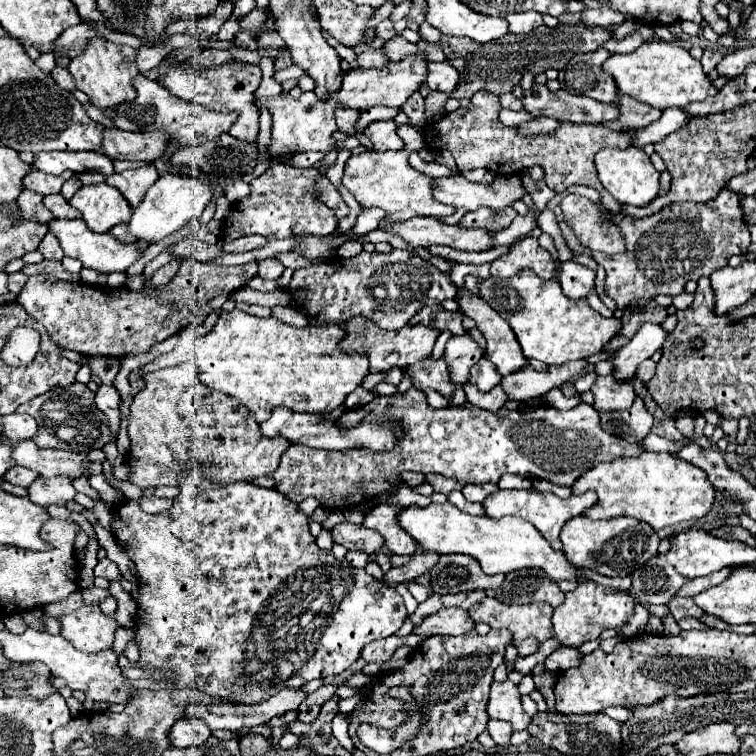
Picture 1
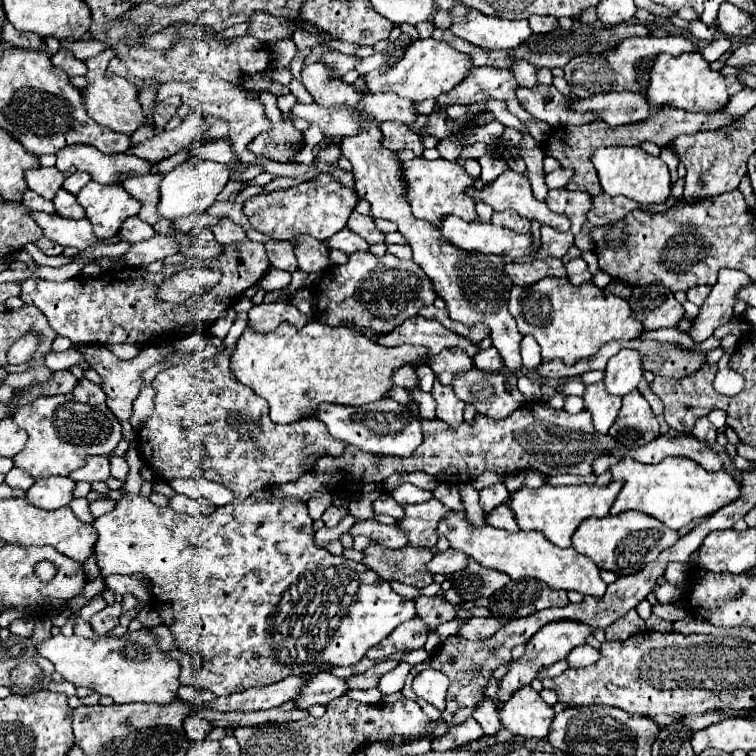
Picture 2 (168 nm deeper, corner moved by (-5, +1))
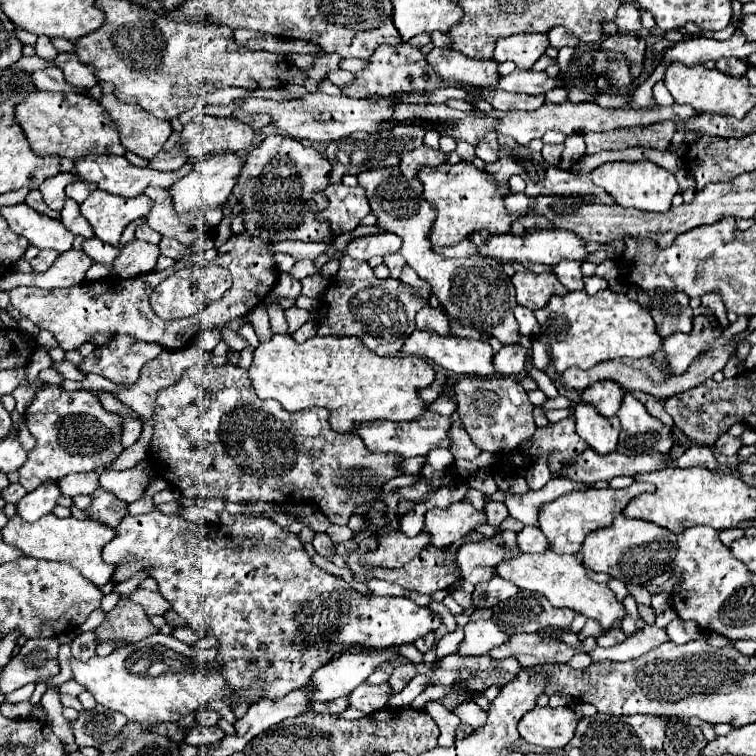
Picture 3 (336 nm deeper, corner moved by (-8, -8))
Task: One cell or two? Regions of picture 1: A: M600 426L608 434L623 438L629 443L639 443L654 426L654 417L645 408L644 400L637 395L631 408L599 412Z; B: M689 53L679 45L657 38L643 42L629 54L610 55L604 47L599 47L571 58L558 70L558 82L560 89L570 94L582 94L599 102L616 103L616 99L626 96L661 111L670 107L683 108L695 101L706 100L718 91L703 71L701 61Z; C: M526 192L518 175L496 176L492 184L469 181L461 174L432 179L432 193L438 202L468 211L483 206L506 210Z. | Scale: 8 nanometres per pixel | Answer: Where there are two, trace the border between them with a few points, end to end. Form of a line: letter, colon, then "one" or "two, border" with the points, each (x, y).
A: one
B: two, border (609, 54), (601, 65), (601, 69), (612, 77), (616, 87), (616, 98)
C: one

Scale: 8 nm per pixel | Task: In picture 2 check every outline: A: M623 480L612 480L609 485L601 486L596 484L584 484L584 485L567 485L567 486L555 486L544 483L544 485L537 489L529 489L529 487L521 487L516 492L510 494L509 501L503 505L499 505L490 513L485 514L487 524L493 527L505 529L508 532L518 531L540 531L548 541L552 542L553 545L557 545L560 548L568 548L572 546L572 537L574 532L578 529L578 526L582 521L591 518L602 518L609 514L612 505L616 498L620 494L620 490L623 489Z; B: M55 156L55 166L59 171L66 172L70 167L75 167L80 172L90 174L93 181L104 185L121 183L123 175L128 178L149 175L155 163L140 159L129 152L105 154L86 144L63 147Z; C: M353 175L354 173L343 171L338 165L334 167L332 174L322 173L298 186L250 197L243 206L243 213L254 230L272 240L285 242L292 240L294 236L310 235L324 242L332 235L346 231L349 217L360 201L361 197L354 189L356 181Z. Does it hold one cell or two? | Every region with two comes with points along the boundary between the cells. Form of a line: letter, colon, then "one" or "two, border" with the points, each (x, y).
A: two, border (506, 503), (513, 512), (520, 530)
B: one
C: two, border (330, 174), (341, 184), (353, 189)

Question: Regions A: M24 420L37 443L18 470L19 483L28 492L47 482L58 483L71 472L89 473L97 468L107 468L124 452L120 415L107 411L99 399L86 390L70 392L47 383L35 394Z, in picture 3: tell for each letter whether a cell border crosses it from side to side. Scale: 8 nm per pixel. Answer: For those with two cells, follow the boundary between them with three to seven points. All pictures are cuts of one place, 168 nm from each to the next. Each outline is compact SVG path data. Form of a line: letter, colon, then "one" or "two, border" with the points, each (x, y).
A: one

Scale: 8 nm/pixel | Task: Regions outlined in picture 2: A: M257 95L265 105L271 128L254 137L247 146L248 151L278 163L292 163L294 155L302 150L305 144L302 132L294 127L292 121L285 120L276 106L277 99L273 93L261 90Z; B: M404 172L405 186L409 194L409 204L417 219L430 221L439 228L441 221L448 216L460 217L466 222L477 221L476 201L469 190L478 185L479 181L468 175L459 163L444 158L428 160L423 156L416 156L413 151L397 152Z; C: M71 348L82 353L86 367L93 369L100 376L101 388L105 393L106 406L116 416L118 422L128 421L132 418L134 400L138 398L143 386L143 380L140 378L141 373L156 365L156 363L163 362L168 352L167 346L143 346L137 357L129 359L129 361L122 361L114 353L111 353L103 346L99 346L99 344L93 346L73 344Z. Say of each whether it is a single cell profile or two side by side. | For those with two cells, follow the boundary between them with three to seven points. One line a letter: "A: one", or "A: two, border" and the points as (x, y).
A: one
B: one
C: one

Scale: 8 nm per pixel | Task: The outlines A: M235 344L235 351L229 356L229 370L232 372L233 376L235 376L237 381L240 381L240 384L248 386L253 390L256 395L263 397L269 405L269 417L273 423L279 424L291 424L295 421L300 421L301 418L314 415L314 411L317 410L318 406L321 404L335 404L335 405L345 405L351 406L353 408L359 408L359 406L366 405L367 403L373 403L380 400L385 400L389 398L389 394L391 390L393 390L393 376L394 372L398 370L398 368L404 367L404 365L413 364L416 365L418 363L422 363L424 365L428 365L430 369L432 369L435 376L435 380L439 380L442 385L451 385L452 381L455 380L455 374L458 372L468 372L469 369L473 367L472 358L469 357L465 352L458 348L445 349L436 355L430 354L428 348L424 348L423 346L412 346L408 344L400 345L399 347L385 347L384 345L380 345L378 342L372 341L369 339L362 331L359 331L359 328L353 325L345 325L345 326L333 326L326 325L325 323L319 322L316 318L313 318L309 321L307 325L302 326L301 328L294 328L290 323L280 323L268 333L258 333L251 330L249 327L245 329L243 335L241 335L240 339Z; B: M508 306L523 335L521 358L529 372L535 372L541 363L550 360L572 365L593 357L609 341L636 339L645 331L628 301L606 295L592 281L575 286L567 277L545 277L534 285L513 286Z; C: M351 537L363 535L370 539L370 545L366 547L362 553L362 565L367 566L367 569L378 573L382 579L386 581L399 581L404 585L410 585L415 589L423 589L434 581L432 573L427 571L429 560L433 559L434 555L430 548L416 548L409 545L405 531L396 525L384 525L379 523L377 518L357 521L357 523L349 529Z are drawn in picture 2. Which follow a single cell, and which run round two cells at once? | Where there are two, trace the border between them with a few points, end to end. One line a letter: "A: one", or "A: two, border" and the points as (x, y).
A: one
B: two, border (523, 336), (528, 334), (536, 341), (543, 361)
C: two, border (371, 541), (373, 540), (388, 548), (401, 548), (404, 545), (408, 545)

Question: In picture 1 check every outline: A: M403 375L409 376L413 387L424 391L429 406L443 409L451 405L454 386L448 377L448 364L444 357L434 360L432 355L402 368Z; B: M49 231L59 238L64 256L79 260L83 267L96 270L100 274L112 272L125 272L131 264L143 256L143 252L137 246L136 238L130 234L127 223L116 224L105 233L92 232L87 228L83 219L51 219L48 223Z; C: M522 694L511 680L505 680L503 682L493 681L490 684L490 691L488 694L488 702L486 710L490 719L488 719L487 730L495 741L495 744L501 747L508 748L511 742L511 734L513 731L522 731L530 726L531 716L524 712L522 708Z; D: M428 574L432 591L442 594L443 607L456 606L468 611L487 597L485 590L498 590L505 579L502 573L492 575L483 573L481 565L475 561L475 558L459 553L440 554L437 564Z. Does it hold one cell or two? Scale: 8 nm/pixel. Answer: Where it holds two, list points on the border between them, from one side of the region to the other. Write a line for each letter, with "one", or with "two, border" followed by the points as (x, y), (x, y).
A: two, border (423, 390), (425, 388), (432, 388), (449, 399)
B: two, border (107, 231), (124, 243), (134, 243)
C: two, border (490, 719), (506, 720), (513, 730)
D: two, border (484, 590), (477, 588), (466, 592), (442, 595)

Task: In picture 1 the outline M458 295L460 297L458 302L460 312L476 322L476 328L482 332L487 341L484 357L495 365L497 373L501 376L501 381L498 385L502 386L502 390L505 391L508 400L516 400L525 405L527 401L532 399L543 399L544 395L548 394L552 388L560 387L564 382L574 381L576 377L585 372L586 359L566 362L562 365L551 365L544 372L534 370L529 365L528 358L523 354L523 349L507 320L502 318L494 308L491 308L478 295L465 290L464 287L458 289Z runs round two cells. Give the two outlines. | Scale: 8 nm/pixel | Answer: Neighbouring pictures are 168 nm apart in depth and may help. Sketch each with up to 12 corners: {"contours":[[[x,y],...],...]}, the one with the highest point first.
{"contours":[[[458,289],[458,308],[485,337],[484,357],[502,377],[528,368],[507,320]],[[586,359],[501,377],[508,400],[526,404],[585,372]]]}

